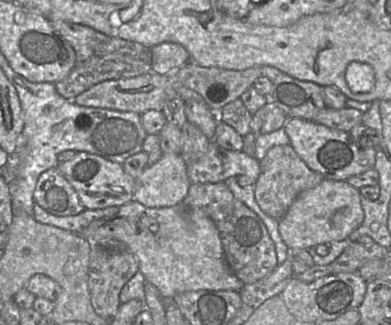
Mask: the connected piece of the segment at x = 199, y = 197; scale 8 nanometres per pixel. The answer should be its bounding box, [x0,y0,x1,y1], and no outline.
[182,182,278,284]

